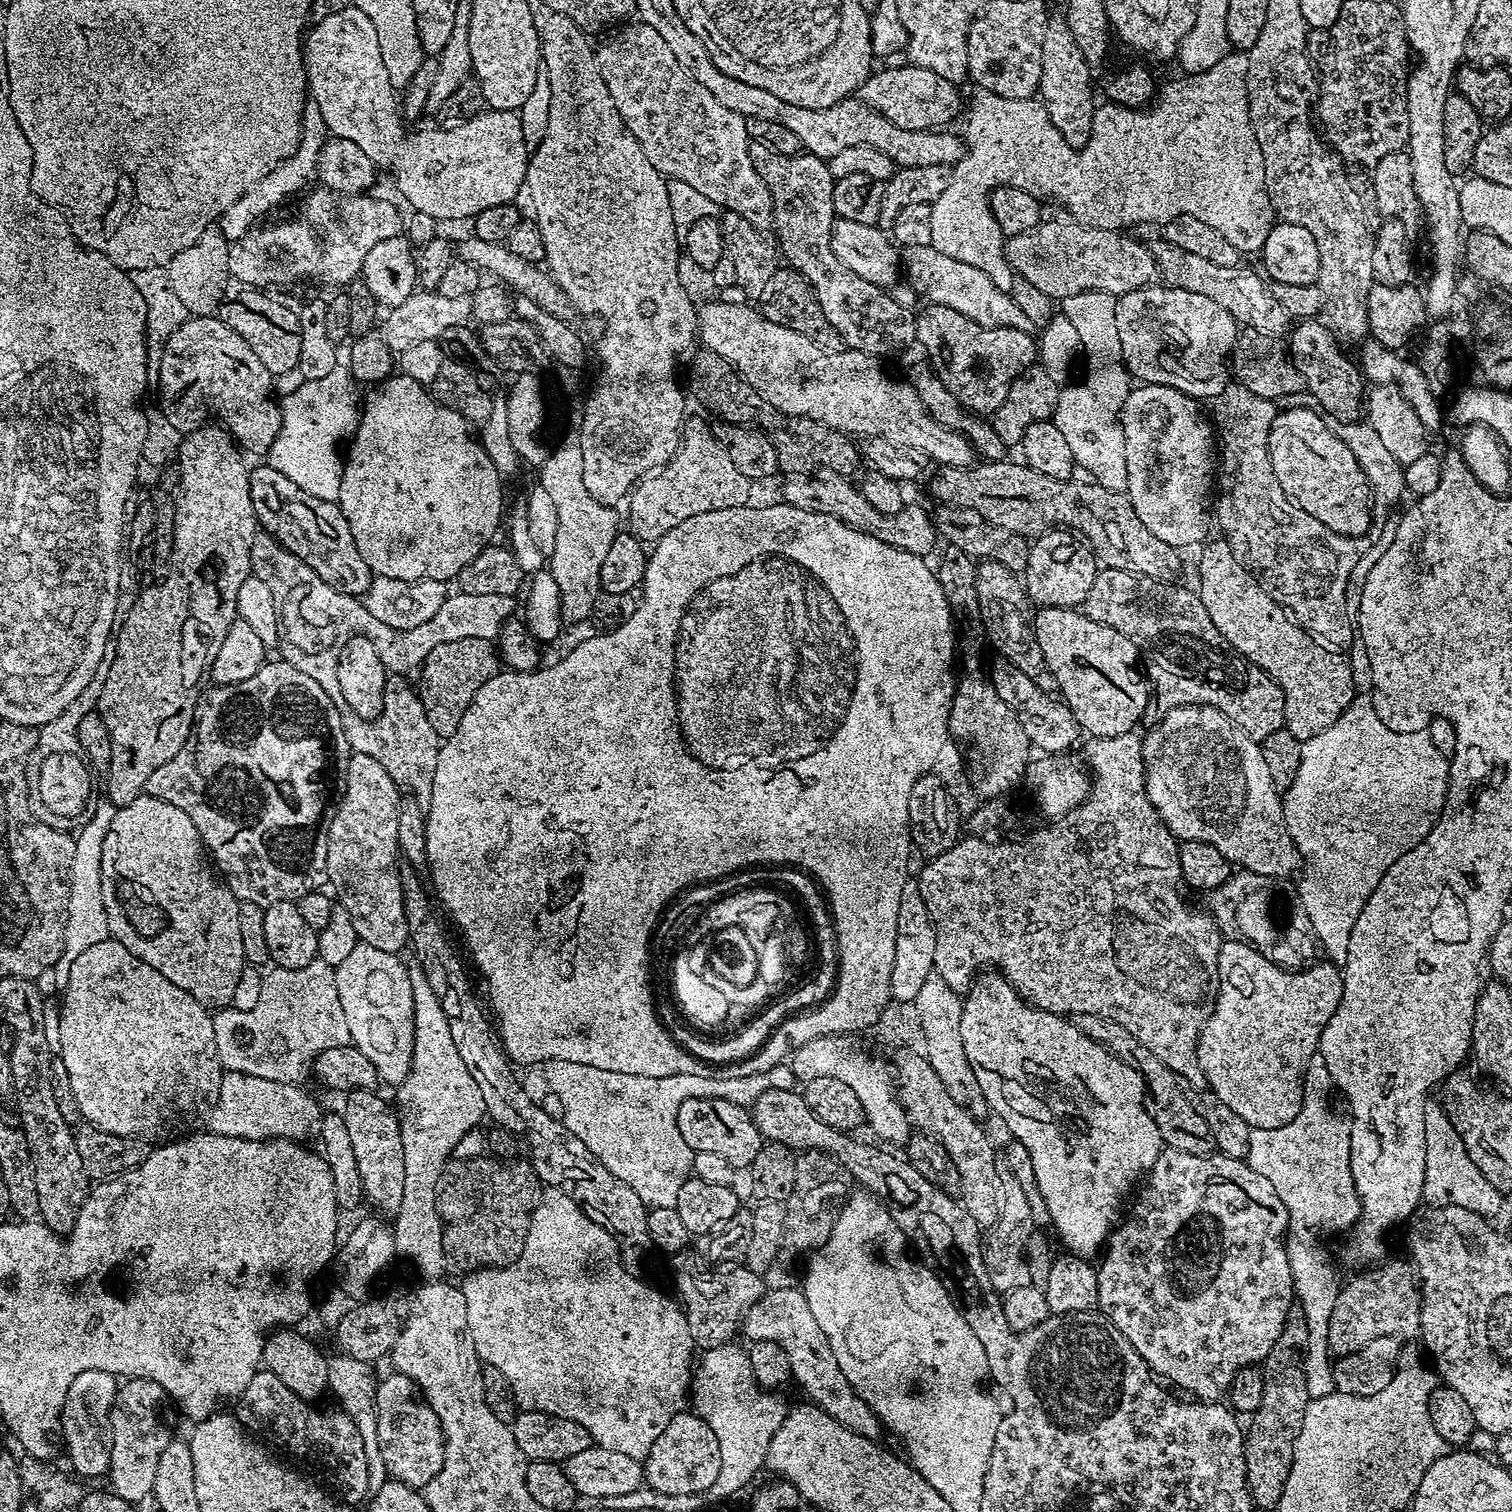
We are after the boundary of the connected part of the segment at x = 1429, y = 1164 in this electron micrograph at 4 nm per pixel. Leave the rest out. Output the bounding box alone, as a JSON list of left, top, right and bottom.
[1424,1102,1505,1218]

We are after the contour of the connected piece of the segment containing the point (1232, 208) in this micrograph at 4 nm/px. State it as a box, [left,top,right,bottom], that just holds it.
[932,50,1274,293]

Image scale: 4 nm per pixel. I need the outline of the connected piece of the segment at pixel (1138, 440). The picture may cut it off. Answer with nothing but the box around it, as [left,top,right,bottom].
[1122,383,1218,550]

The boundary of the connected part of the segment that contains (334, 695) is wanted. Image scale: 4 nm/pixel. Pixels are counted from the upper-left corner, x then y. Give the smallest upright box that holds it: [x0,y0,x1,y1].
[297,649,442,811]

